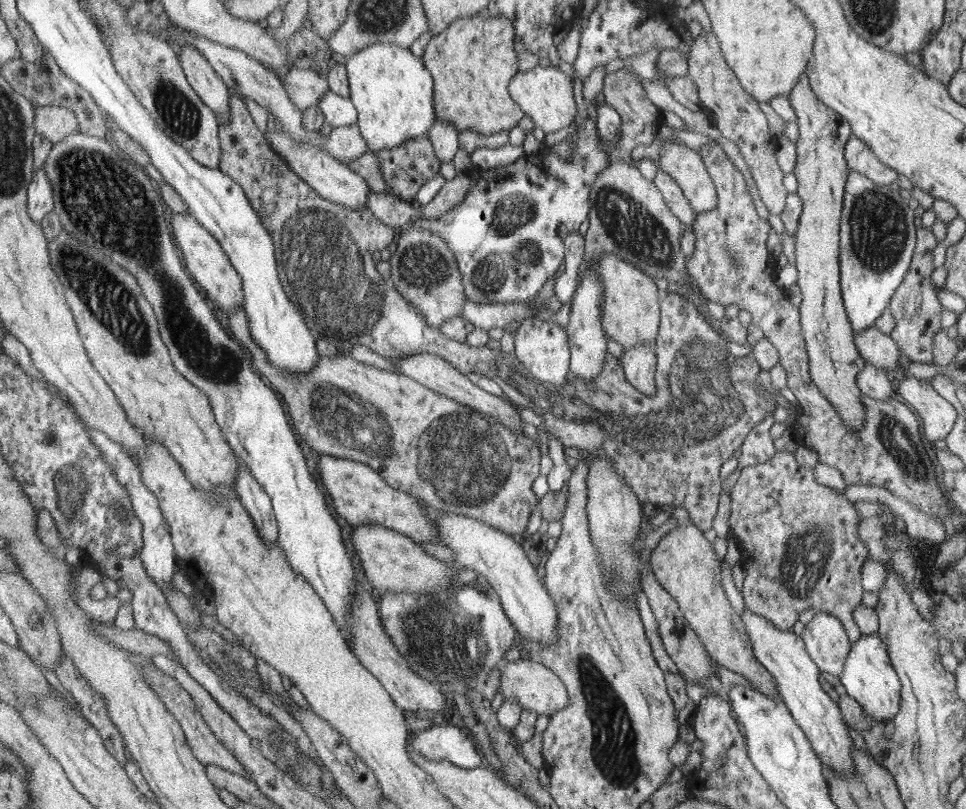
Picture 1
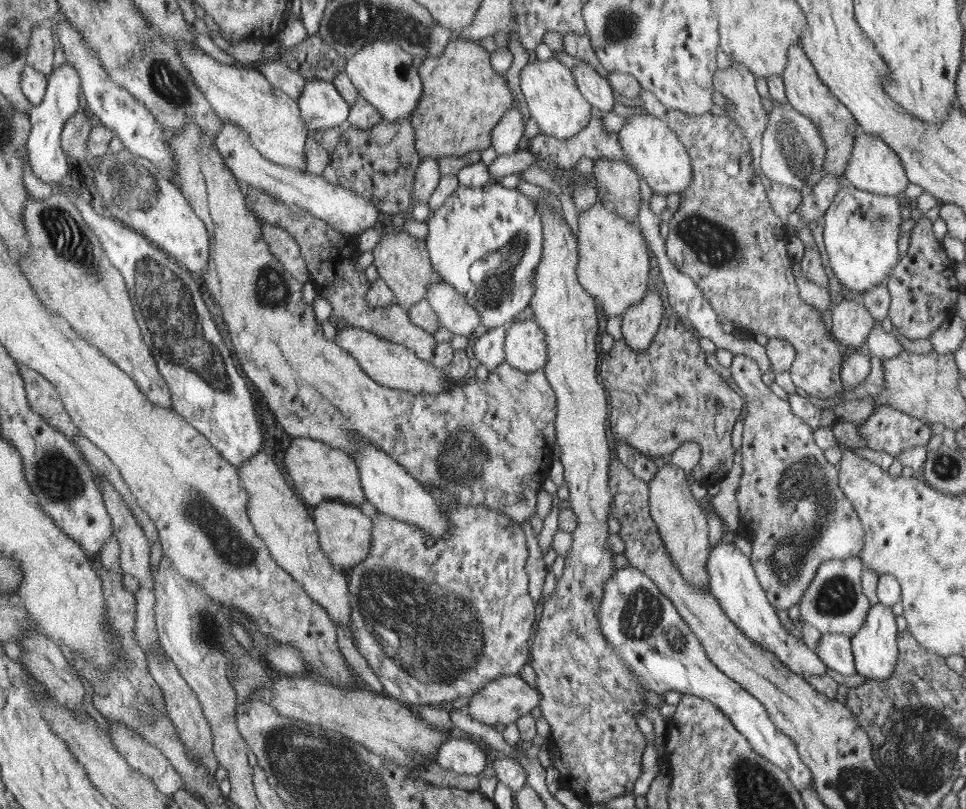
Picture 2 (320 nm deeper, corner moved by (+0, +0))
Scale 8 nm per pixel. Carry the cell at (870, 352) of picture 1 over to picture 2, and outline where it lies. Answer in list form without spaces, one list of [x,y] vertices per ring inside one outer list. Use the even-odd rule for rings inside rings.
[[[843,298],[837,304],[831,304],[830,332],[845,347],[863,349],[867,333],[874,325],[874,320],[862,305],[861,300]]]

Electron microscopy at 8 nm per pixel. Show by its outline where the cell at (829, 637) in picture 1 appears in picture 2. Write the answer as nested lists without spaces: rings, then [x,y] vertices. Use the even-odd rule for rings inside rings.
[[[825,633],[816,644],[817,658],[831,670],[845,676],[856,673],[850,638],[843,634]]]

